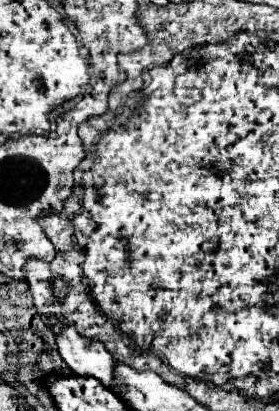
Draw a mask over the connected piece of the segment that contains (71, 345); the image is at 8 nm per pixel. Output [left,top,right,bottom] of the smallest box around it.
[55,321,113,387]

